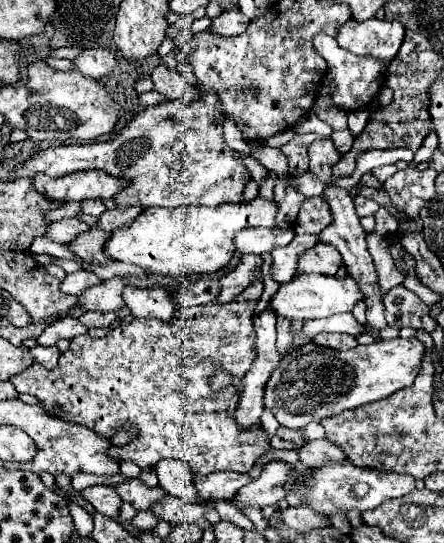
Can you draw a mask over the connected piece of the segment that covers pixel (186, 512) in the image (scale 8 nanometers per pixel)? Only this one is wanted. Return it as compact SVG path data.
M165 495L163 499L155 501L151 507L153 515L161 521L167 521L167 523L175 523L175 525L181 525L181 523L197 523L199 517L203 517L207 511L211 511L213 507L209 505L191 505L191 503L183 503L179 501L177 497L171 497L171 495Z

